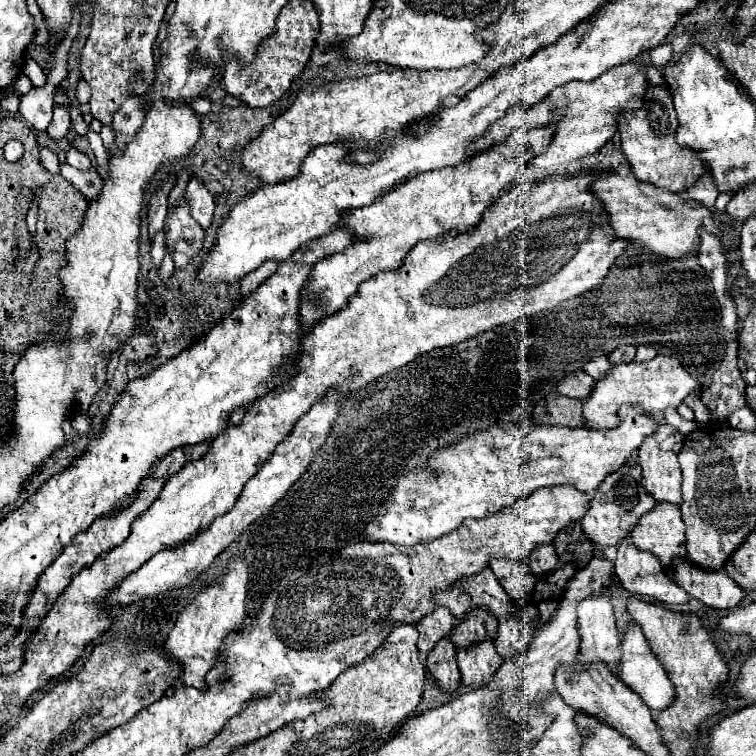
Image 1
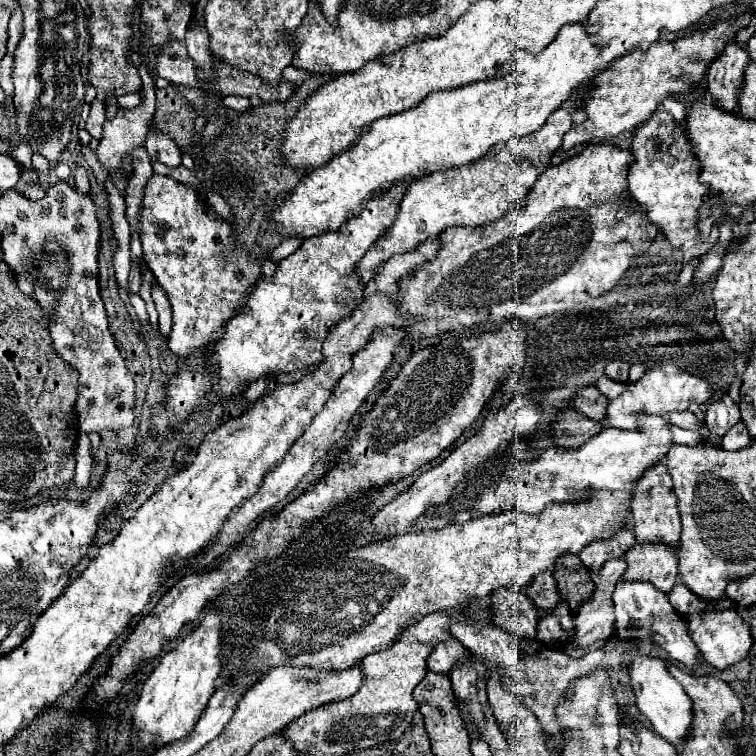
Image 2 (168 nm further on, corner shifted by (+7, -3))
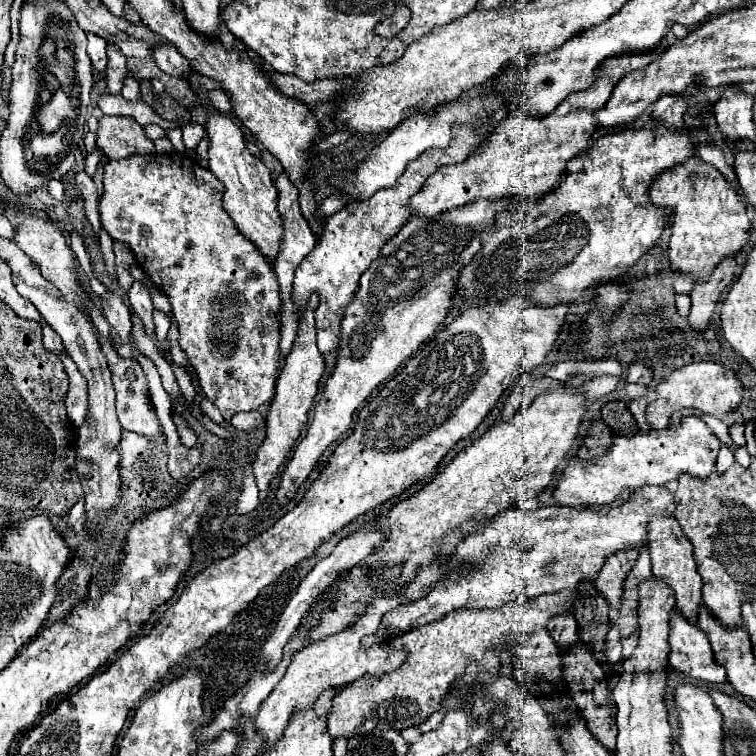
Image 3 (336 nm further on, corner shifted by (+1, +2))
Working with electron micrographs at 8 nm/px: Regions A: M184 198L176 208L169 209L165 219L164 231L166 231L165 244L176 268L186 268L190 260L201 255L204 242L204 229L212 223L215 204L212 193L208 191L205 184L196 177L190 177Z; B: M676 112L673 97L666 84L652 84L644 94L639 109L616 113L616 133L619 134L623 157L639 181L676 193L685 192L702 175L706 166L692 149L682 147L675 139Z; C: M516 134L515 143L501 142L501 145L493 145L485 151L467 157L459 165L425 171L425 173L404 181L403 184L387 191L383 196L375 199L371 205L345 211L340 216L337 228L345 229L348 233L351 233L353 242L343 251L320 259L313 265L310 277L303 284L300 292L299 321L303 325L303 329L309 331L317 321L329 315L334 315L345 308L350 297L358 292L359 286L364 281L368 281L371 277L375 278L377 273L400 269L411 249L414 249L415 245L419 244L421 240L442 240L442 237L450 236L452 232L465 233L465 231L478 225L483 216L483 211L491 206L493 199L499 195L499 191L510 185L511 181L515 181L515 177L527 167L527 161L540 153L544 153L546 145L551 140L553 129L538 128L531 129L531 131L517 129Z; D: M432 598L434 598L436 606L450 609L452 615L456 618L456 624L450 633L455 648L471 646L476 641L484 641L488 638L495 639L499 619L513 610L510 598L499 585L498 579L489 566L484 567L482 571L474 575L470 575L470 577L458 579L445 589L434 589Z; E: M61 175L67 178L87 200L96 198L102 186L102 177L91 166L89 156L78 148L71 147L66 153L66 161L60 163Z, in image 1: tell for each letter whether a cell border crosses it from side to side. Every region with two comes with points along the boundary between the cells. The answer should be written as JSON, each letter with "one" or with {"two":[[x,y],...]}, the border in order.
{"A":{"two":[[184,198],[190,216],[203,230]]},"B":"one","C":"one","D":{"two":[[456,618],[462,616],[474,605],[484,605],[498,619]]},"E":{"two":[[65,162],[81,170],[92,169]]}}

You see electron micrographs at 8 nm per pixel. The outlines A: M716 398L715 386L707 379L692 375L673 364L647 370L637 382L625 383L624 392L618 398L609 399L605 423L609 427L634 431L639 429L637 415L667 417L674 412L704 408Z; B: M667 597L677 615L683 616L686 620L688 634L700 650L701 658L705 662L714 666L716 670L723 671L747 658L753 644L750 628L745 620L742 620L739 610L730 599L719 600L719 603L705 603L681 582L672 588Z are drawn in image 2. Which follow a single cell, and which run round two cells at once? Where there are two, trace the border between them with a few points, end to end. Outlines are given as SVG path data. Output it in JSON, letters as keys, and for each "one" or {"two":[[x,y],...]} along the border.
{"A":"one","B":"one"}

